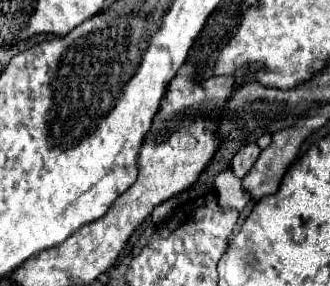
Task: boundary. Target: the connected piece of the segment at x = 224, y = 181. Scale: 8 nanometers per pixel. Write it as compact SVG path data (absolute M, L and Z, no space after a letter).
M231 166L213 176L213 186L217 190L221 206L237 208L243 212L243 208L251 202L251 196L247 196L247 190L243 190L243 178L237 178Z

